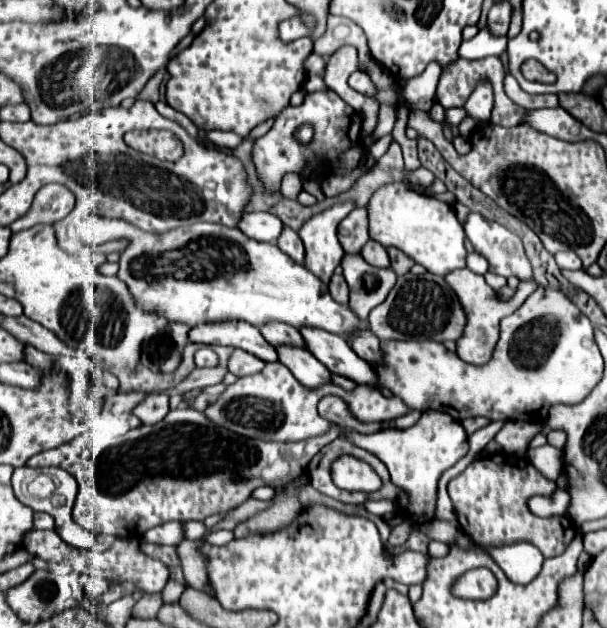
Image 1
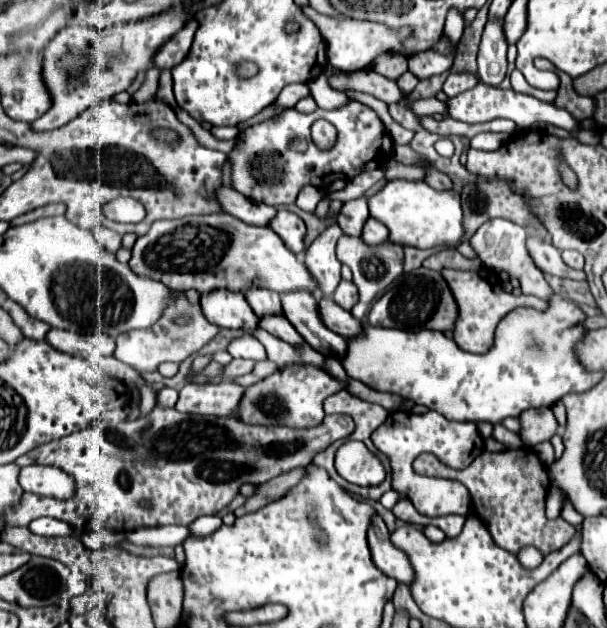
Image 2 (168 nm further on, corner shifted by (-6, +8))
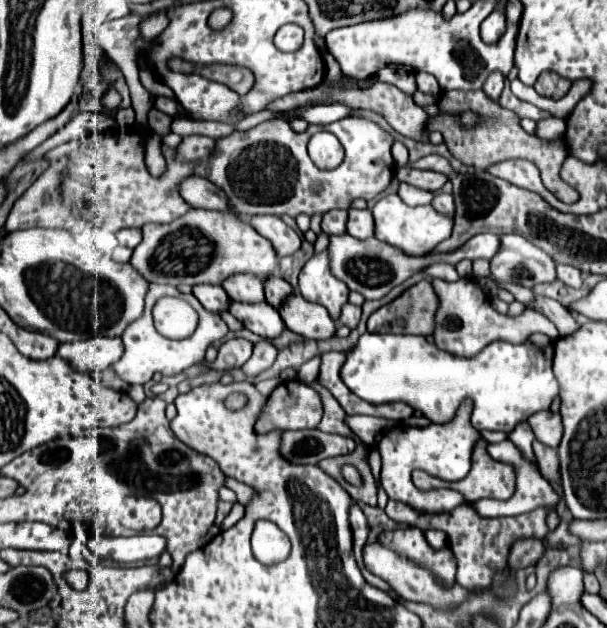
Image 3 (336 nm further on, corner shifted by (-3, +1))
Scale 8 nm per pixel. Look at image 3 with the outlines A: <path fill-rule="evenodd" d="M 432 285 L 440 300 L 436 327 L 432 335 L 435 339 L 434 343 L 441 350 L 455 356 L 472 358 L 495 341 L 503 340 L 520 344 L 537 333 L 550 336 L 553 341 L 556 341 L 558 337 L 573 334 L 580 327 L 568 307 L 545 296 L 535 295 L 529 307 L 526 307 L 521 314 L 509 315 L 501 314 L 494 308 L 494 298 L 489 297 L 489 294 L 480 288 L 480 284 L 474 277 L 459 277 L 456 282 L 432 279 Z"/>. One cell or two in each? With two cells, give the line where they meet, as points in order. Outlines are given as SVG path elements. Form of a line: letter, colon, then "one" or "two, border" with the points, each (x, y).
A: two, border (527, 307), (540, 311), (554, 325), (560, 336)

